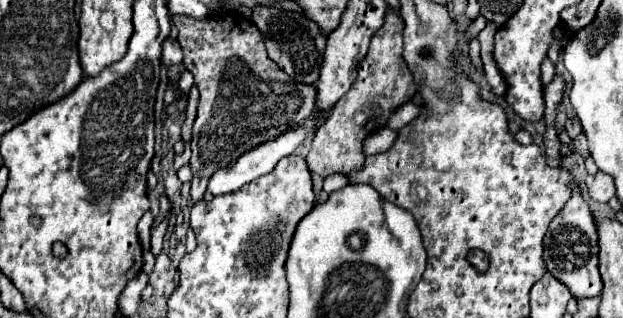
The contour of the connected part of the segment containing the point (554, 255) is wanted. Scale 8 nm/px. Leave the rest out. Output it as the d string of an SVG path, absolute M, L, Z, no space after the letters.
M572 181L574 185L574 195L570 197L570 201L566 203L566 207L560 211L560 215L550 223L548 233L544 237L544 263L548 267L548 271L568 287L568 291L574 297L598 297L602 293L602 279L598 273L598 239L596 239L596 223L594 223L594 215L588 209L588 205L584 203L578 185Z

